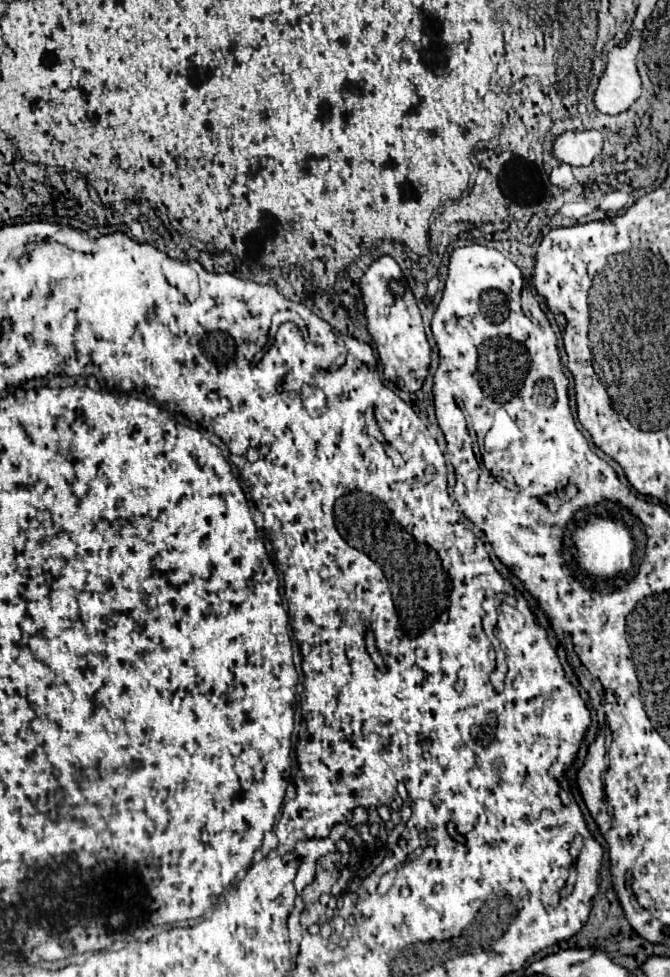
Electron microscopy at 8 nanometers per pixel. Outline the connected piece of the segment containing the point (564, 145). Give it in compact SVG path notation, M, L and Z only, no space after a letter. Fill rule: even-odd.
M597 130L563 132L553 140L553 158L569 166L589 166L601 152L603 138Z

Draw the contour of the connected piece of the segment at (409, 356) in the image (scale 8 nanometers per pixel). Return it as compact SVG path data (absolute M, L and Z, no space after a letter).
M381 256L379 260L375 260L367 272L363 274L361 278L361 294L363 294L363 302L365 302L365 316L367 316L367 328L369 328L369 334L373 336L375 340L375 346L377 346L377 352L379 352L379 360L383 364L383 374L389 382L397 384L397 382L403 382L403 386L409 390L409 392L417 392L421 390L427 374L429 374L429 364L431 364L431 346L427 342L427 336L425 336L425 330L423 330L423 322L421 322L421 312L419 312L419 306L409 290L409 284L399 268L399 264L391 258L391 256Z

